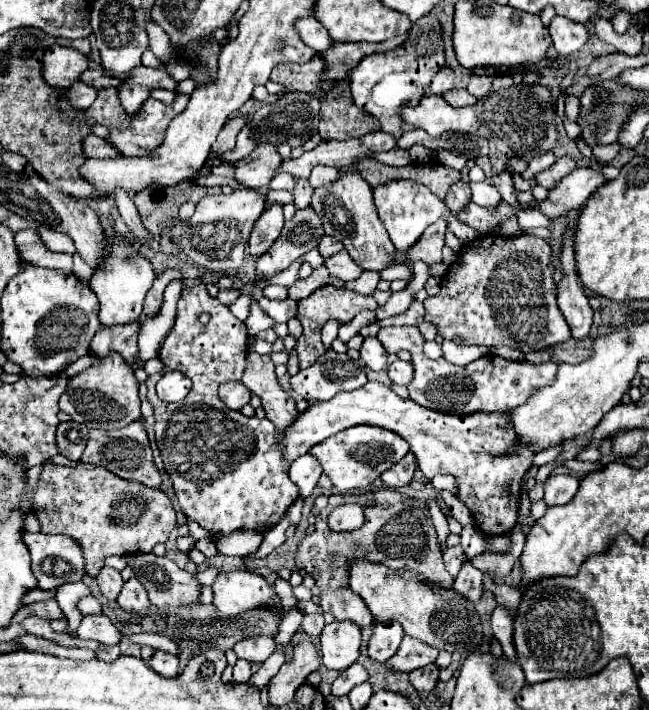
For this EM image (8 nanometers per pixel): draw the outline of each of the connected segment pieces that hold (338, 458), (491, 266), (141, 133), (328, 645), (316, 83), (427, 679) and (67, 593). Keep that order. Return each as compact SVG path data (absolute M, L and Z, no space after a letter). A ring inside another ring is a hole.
M352 426L348 430L342 430L340 434L334 434L332 438L326 438L324 442L318 442L308 454L312 454L322 464L324 474L332 480L338 492L348 492L352 488L370 486L376 478L380 478L384 470L402 460L408 452L408 442L404 442L404 438L392 434L390 430L384 430L380 426Z
M486 234L468 244L458 262L454 262L442 280L442 288L436 296L424 300L426 322L438 328L438 336L444 340L462 338L464 344L480 346L510 346L520 352L542 350L546 346L562 344L570 338L570 328L556 304L556 284L552 280L554 266L550 256L550 246L544 238L532 234L520 234L516 238L504 238L500 234Z
M177 94L174 102L168 106L160 100L154 100L154 98L148 98L142 108L130 116L130 126L128 130L120 130L120 128L108 128L108 136L106 136L106 142L112 144L122 156L146 156L150 154L156 146L162 144L164 140L164 134L166 134L166 128L170 124L170 120L184 111L190 100L188 94Z
M332 622L320 634L322 664L328 670L346 670L360 654L360 628L354 622Z
M320 56L312 58L306 64L280 64L272 70L270 80L282 84L290 90L302 90L320 94L320 72L324 68L324 62Z
M428 664L426 668L416 668L410 672L410 682L416 690L434 692L438 684L438 668L434 664Z
M74 582L74 584L62 584L56 592L56 602L60 606L60 610L64 612L64 616L70 620L68 624L68 634L70 636L76 636L76 628L78 628L78 620L80 620L80 610L76 608L78 600L88 596L90 594L90 588L84 584L84 582Z

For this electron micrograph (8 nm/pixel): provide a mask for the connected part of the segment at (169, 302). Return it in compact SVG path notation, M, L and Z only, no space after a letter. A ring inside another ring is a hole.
M172 280L166 286L164 304L160 308L160 314L156 318L144 318L142 320L142 328L140 328L140 336L138 336L140 364L144 364L146 360L158 356L158 350L160 350L164 338L168 336L168 332L174 326L176 302L178 302L178 298L182 294L182 286L184 286L184 280Z

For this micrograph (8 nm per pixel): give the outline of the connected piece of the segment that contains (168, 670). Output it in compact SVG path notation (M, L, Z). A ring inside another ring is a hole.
M154 650L154 656L146 662L154 672L158 672L164 678L176 678L178 676L178 658L162 652L162 650Z

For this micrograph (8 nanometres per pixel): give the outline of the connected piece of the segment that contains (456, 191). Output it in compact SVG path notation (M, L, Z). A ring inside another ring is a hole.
M464 182L452 184L444 202L446 202L446 208L452 216L460 214L460 210L464 210L464 206L468 206L468 202L470 202L470 186Z

